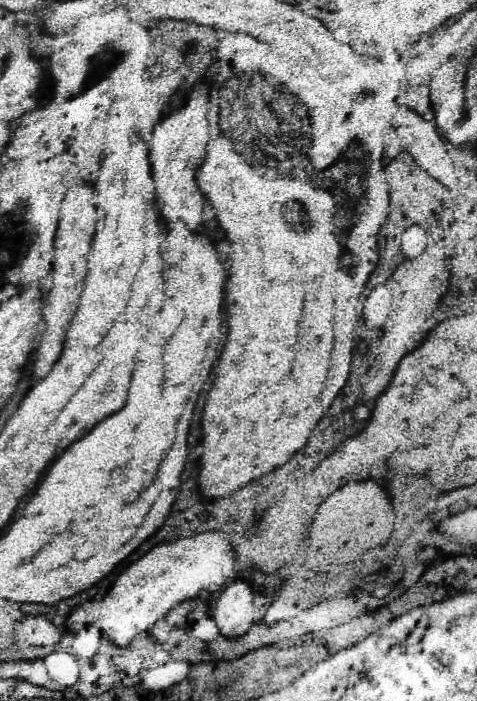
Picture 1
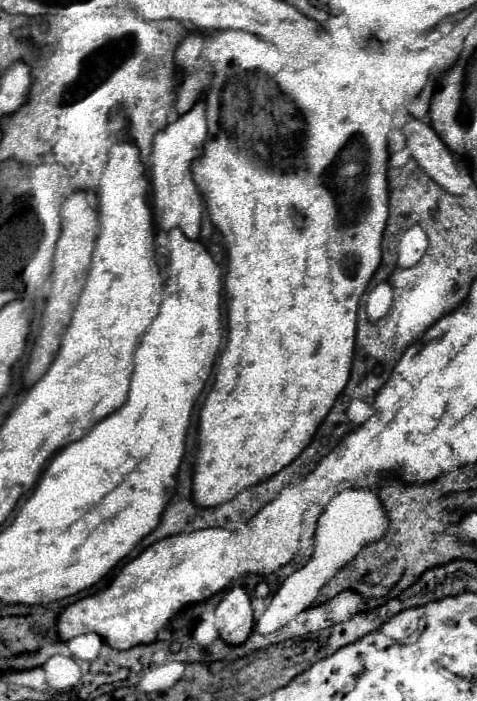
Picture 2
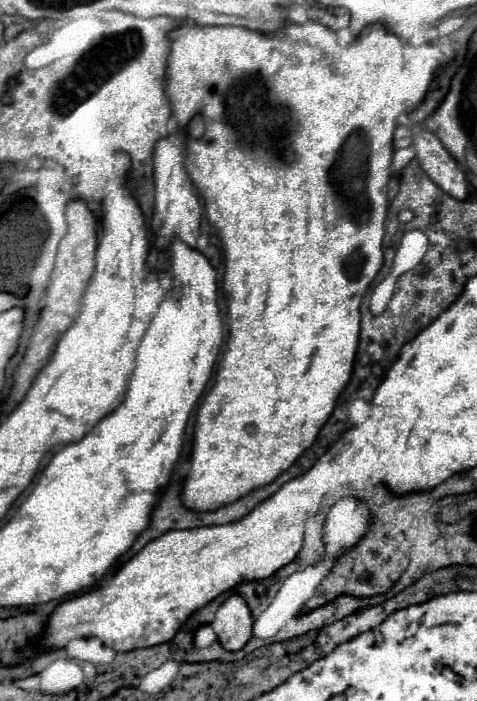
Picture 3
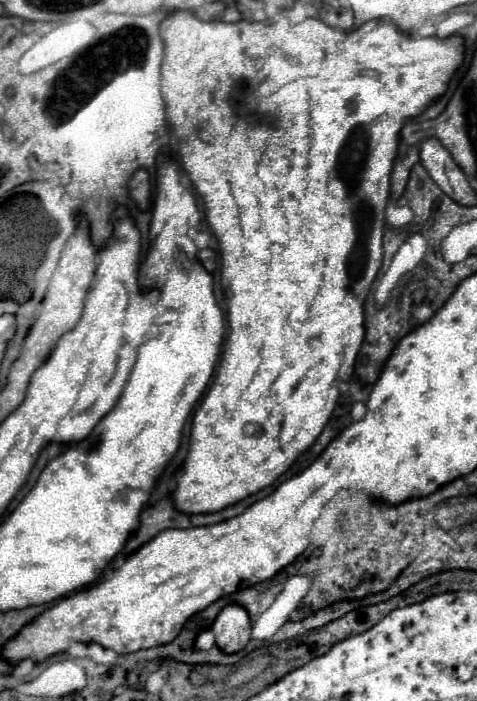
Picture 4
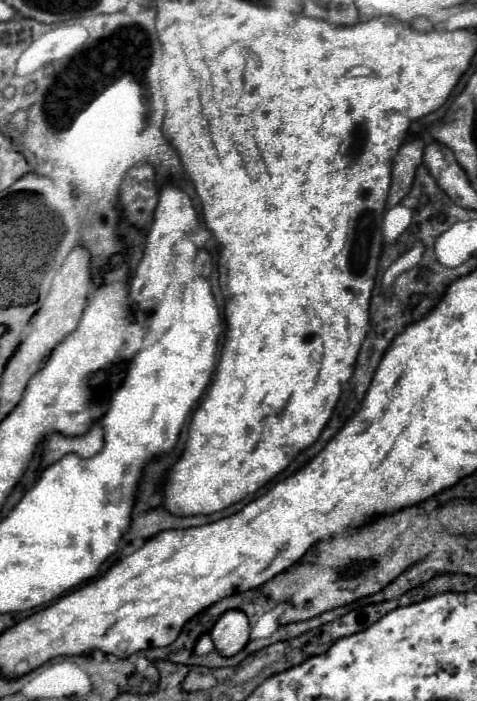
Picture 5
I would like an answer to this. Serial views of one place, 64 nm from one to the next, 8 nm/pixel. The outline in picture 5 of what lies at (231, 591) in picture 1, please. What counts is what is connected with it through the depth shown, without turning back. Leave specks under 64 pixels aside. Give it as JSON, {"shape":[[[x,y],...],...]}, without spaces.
{"shape":[[[226,610],[210,630],[212,642],[222,656],[238,654],[250,640],[250,624],[242,610]]]}

